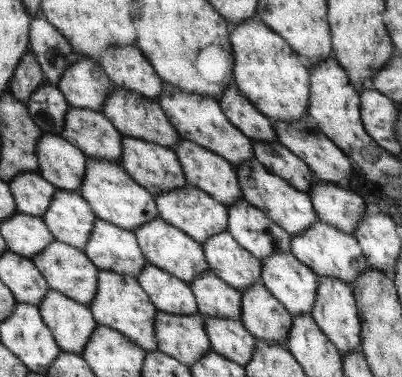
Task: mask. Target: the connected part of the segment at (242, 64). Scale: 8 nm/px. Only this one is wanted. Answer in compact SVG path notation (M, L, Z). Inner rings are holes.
M253 17L230 27L231 78L239 93L271 122L296 122L307 118L308 64L279 35Z

